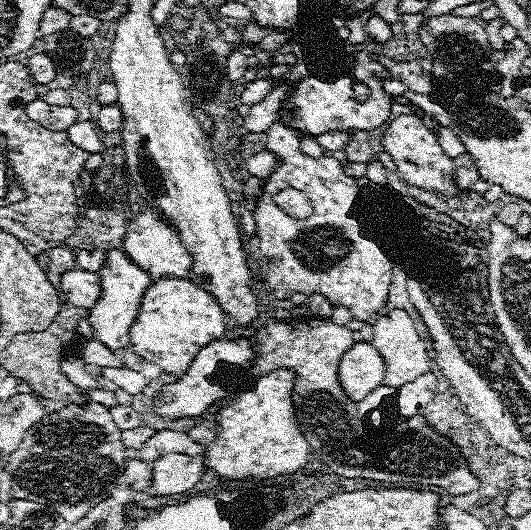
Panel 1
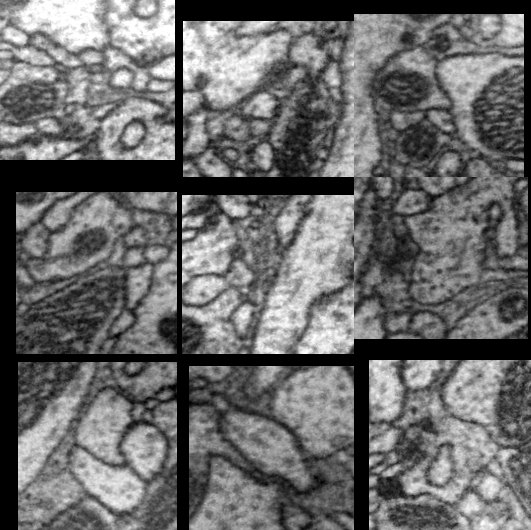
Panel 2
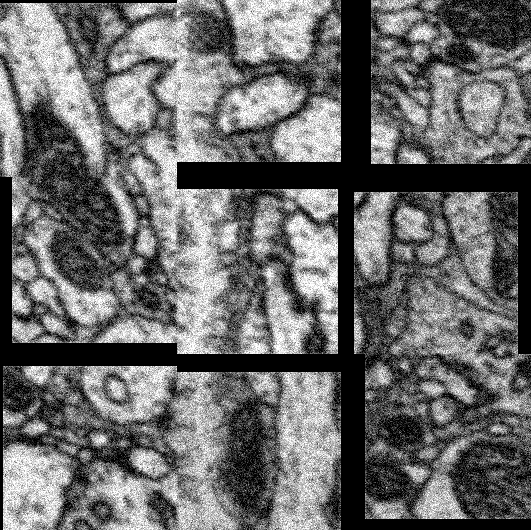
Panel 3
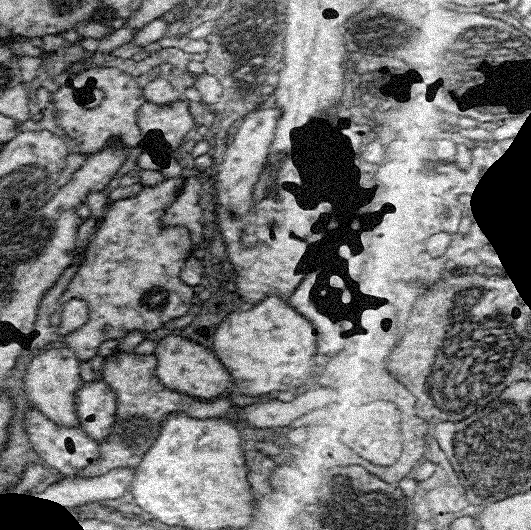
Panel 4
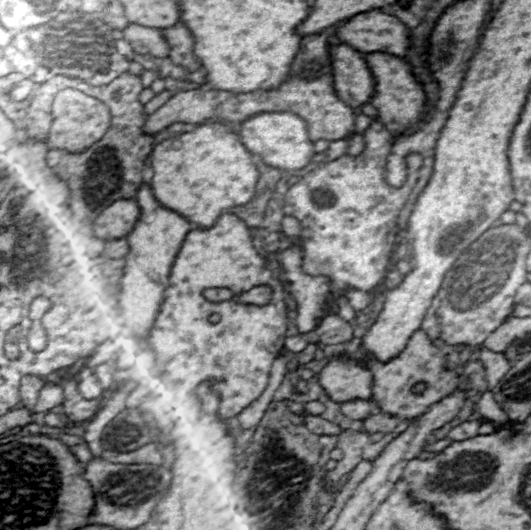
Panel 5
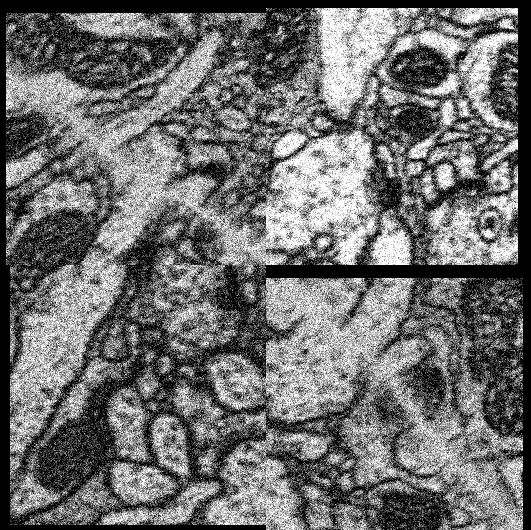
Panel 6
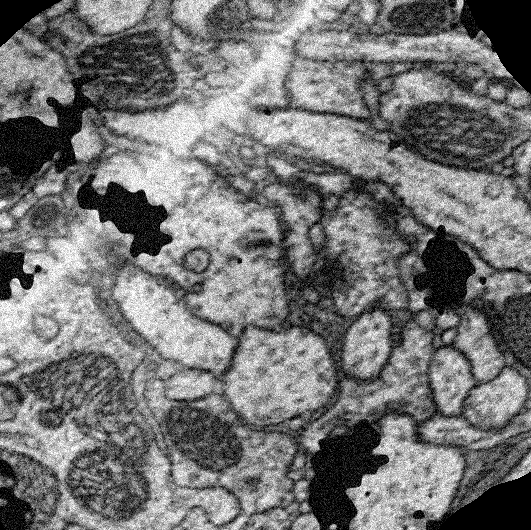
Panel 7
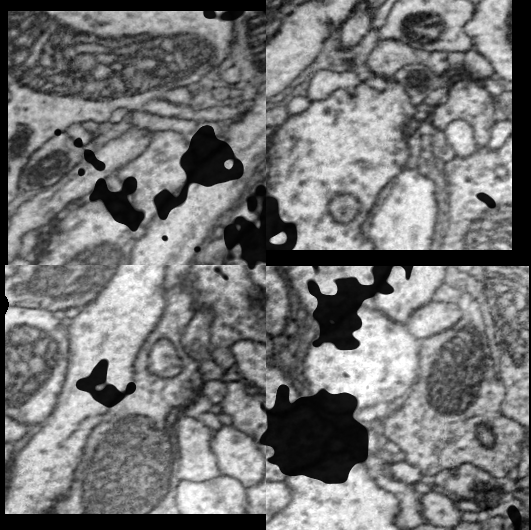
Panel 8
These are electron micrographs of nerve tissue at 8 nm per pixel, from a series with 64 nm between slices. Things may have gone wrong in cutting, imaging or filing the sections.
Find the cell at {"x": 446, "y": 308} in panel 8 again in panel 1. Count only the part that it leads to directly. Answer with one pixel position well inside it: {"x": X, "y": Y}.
{"x": 83, "y": 287}

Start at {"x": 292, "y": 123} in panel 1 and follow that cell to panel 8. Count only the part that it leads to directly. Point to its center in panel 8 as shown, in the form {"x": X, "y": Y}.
{"x": 167, "y": 162}

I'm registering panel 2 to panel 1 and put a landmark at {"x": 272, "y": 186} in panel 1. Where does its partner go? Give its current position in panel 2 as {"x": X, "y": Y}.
{"x": 223, "y": 273}

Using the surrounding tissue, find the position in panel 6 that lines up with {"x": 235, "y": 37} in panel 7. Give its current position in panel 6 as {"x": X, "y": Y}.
{"x": 177, "y": 70}

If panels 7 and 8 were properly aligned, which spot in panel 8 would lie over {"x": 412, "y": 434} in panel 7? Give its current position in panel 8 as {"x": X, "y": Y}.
{"x": 287, "y": 490}

